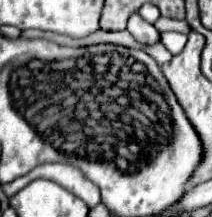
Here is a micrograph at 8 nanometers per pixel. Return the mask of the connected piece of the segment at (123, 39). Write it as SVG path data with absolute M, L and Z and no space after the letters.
M98 29L96 33L80 39L80 47L84 45L98 45L98 43L112 43L112 45L124 45L124 47L140 47L140 43L136 43L136 39L132 39L132 35L124 29L124 31L102 31Z

